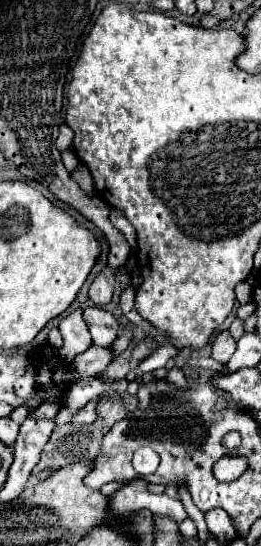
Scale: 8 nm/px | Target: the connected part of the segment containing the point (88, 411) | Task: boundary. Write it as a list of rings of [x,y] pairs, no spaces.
[[[89,401],[75,417],[73,417],[75,423],[93,423],[95,421],[95,401]]]

